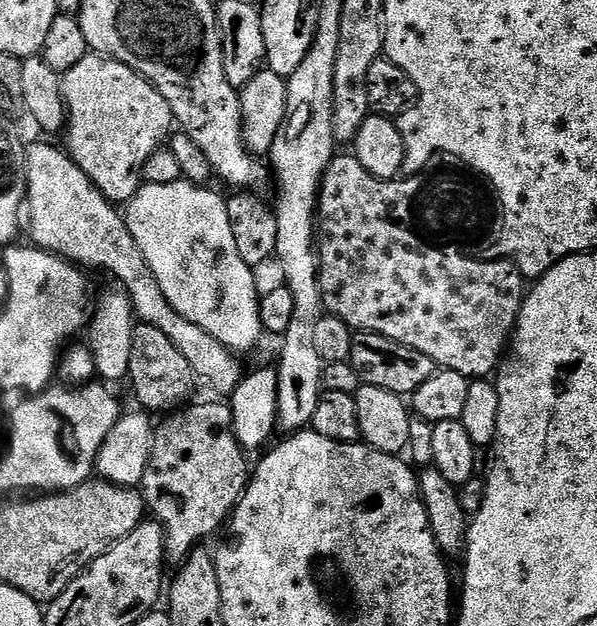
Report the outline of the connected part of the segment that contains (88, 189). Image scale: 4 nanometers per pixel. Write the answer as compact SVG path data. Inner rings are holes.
M29 143L26 163L26 236L28 232L32 239L29 241L35 247L57 253L85 269L101 268L109 272L120 283L117 285L132 299L132 310L137 321L162 330L190 362L195 375L201 381L204 379L220 395L217 397L231 397L242 379L241 357L218 338L206 334L202 326L194 326L194 322L182 318L168 305L166 294L162 294L142 250L138 250L138 242L134 242L134 234L130 234L121 209L116 209L119 207L107 200L63 147Z

